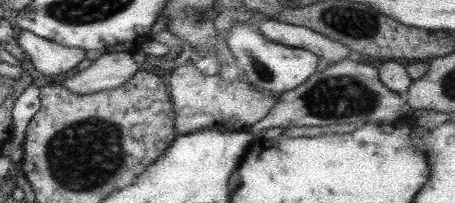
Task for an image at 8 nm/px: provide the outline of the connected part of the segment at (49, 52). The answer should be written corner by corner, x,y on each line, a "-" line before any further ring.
21,30
17,39
17,44
22,51
29,55
35,70
44,76
55,76
68,69
73,69
85,58
83,50
57,44
55,42
36,37
29,31

